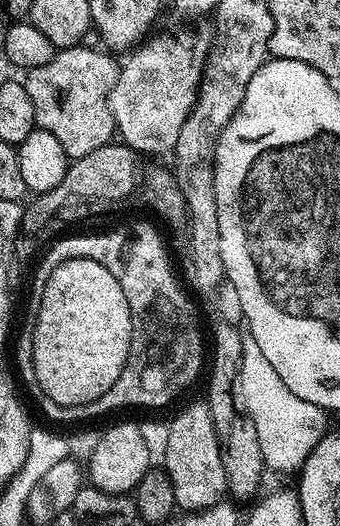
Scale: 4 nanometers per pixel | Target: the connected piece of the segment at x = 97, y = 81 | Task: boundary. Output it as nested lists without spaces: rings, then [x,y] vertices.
[[[86,44],[69,46],[66,50],[58,50],[55,58],[49,60],[48,64],[25,71],[24,85],[29,98],[32,99],[37,129],[52,132],[52,136],[60,140],[60,148],[64,148],[67,159],[86,156],[96,148],[110,144],[115,137],[114,117],[110,111],[110,93],[118,79],[120,66],[117,61],[114,63],[109,58],[109,53],[106,54],[101,54],[98,50],[89,50]]]

